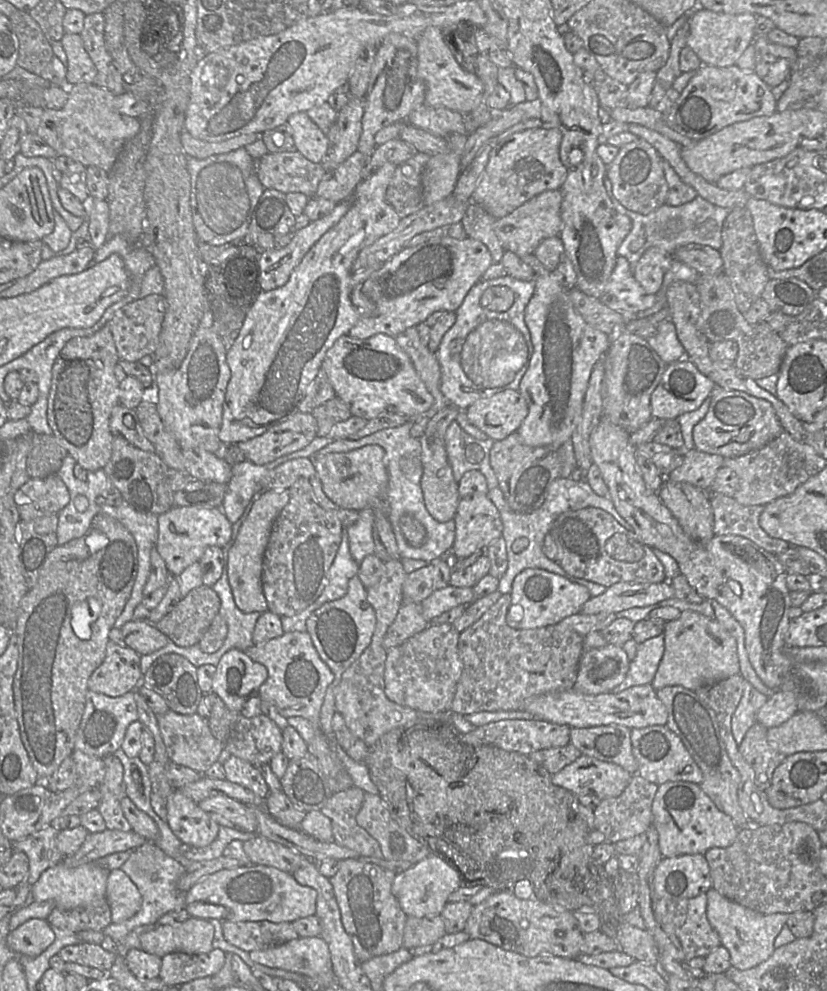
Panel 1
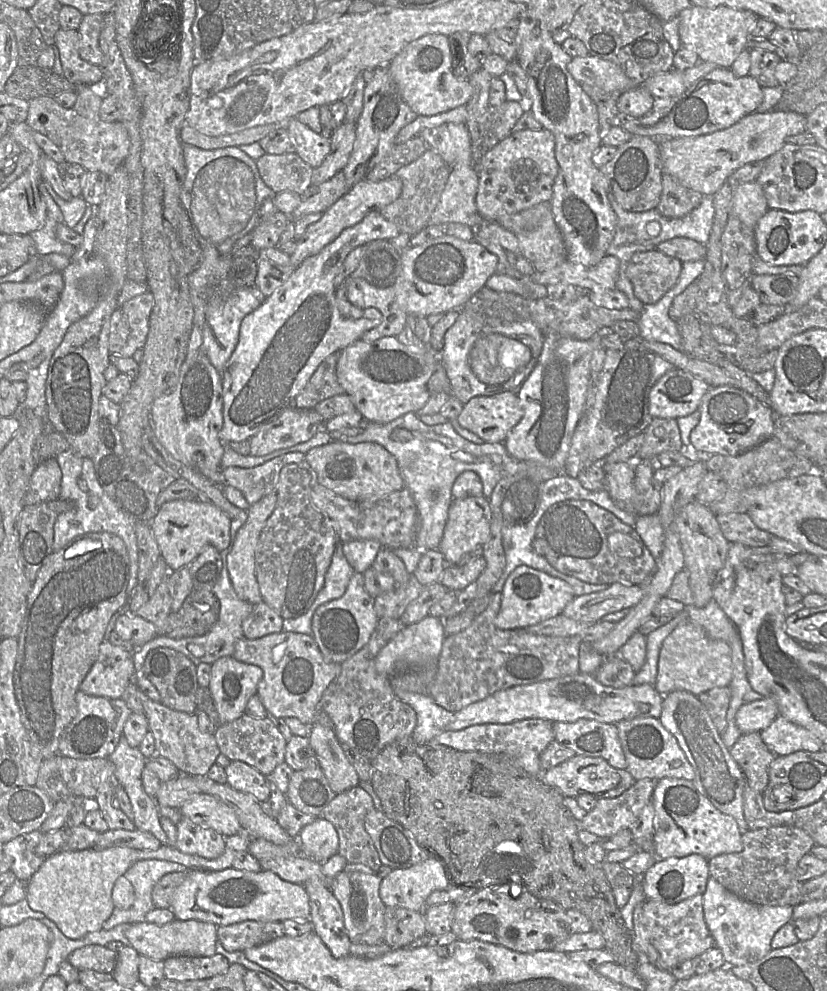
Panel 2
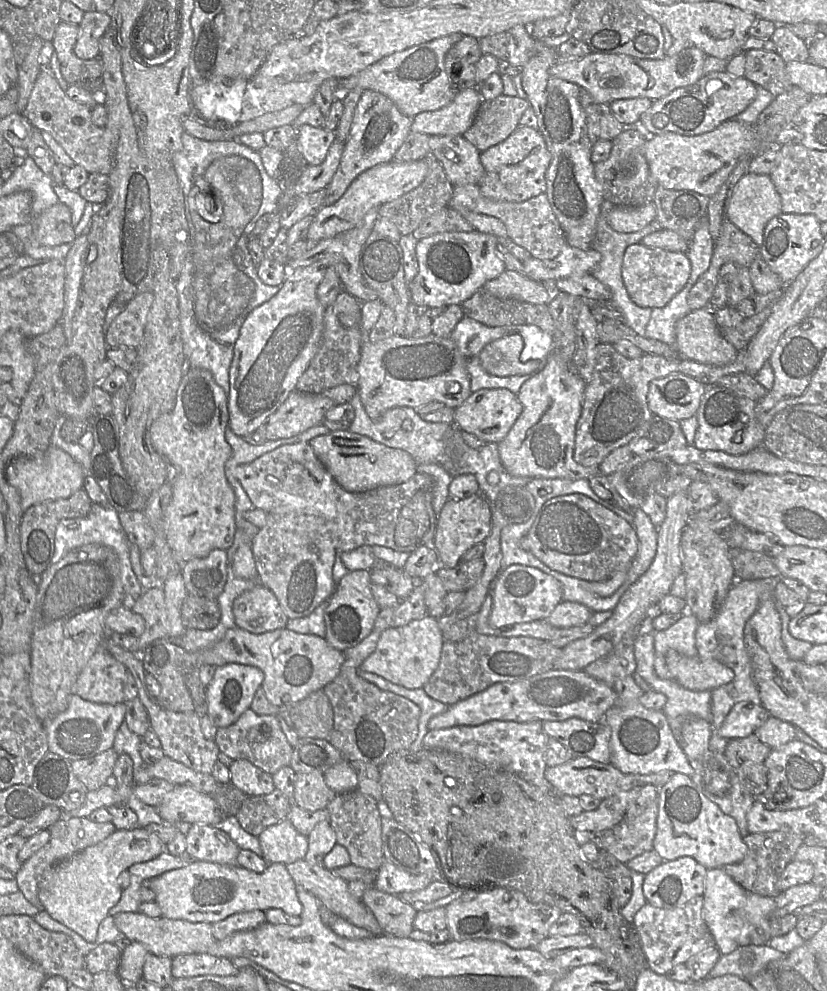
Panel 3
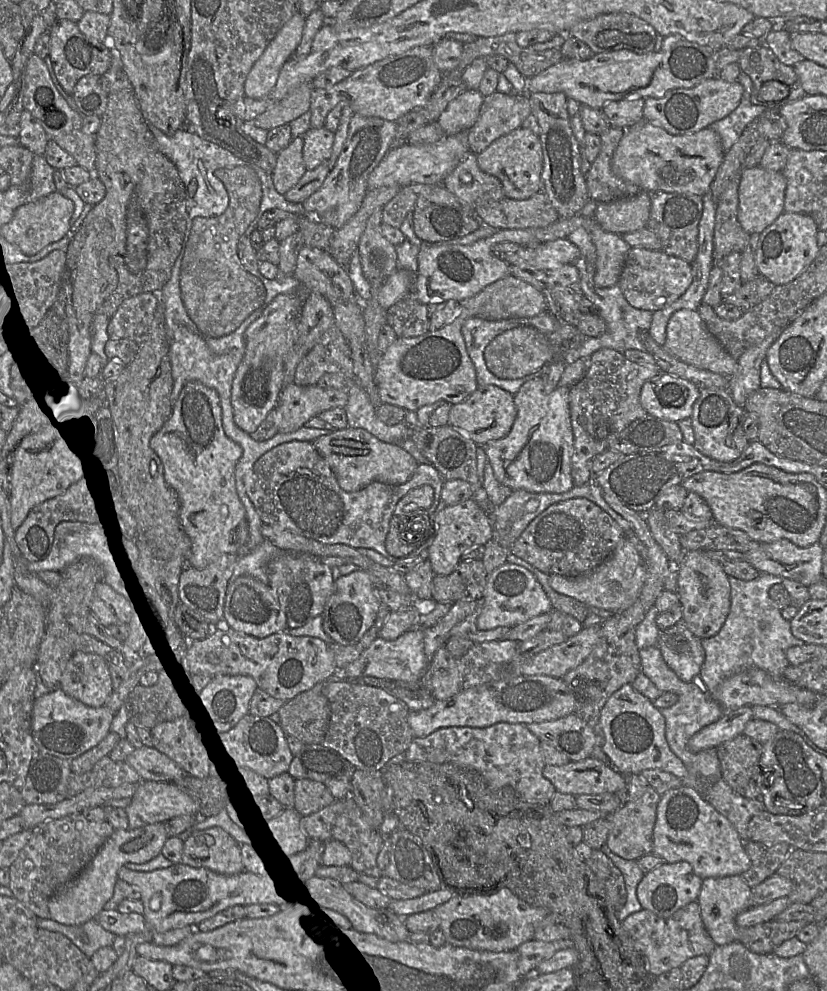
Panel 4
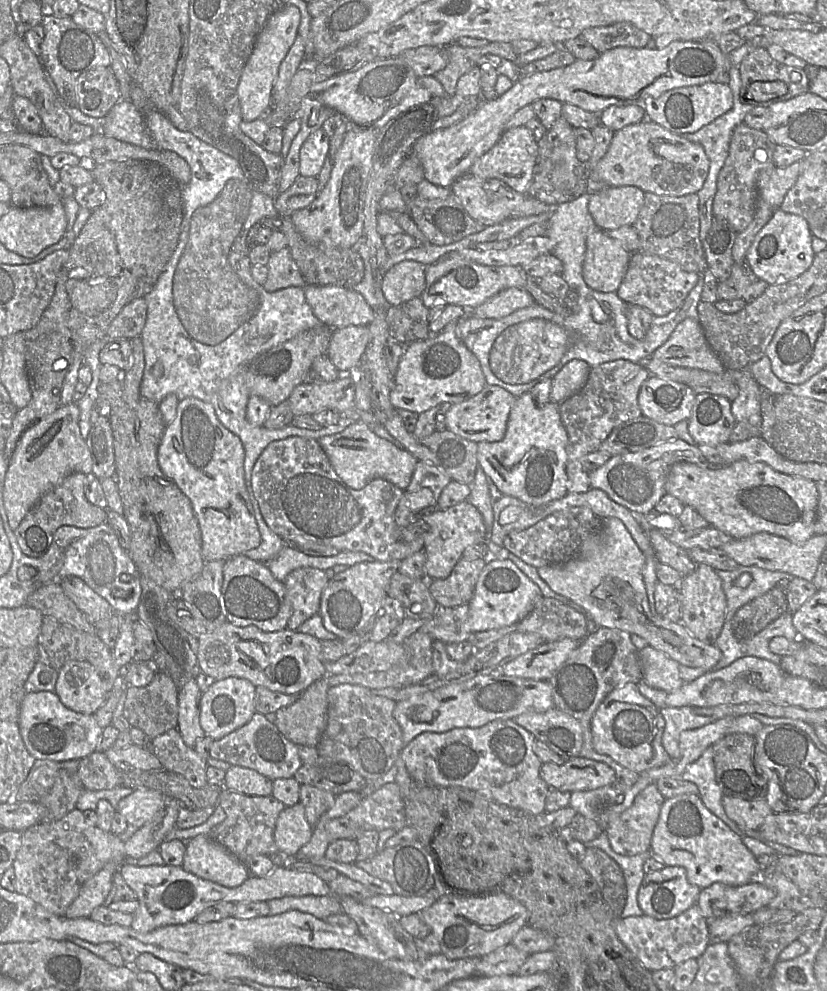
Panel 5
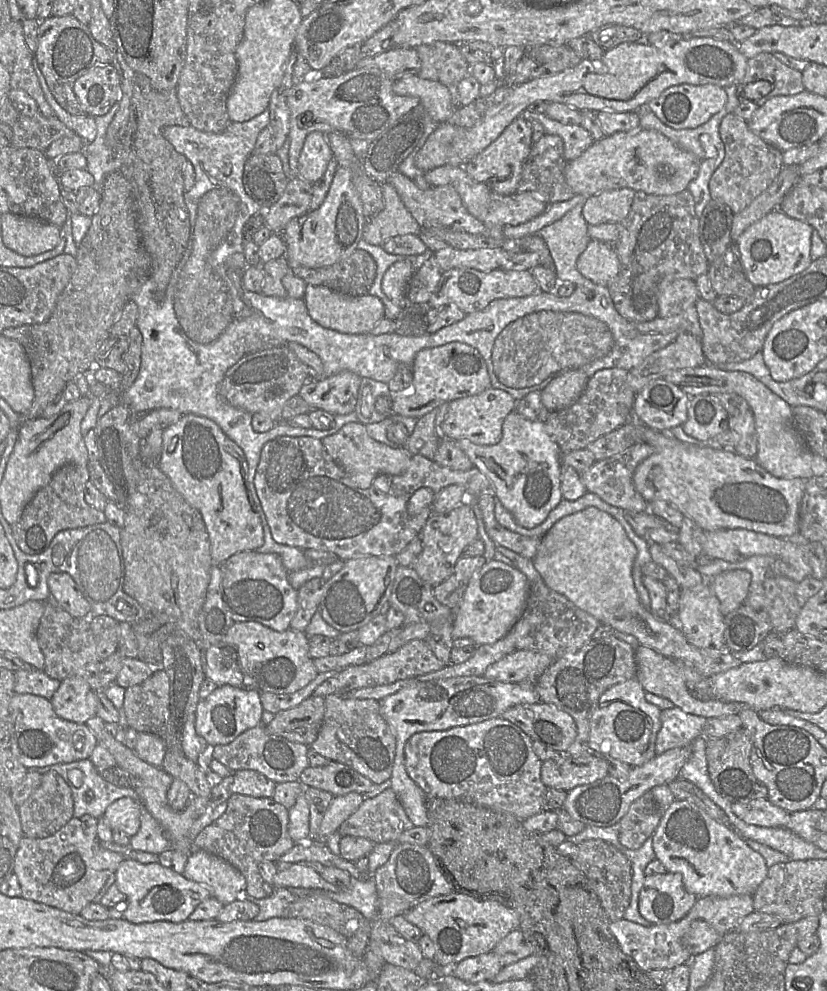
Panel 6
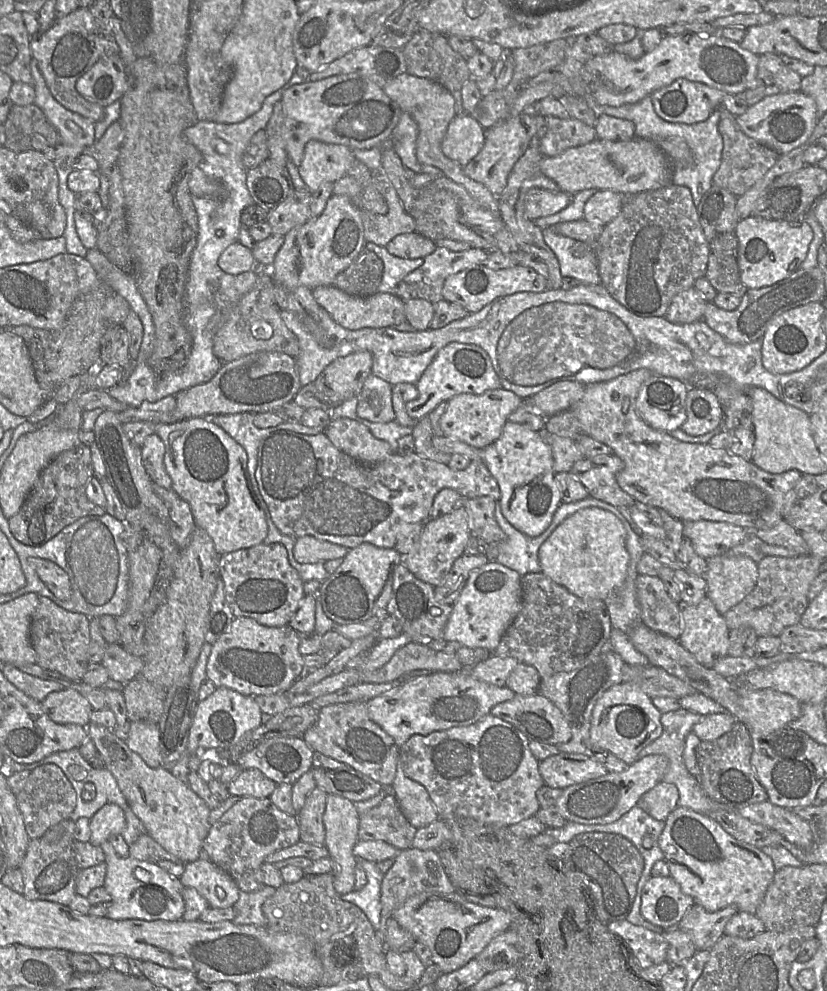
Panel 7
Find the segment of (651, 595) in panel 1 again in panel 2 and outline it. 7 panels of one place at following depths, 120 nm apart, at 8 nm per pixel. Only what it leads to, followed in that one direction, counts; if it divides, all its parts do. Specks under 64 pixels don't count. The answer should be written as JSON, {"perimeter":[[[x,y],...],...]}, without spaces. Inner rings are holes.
{"perimeter":[[[615,582],[603,591],[575,596],[562,614],[574,620],[596,623],[606,614],[632,608],[642,597],[639,585]]]}

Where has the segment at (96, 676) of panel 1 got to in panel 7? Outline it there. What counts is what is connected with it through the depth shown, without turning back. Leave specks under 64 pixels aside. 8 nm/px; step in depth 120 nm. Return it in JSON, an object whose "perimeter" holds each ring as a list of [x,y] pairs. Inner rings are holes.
{"perimeter":[[[71,688],[49,693],[41,701],[43,711],[57,724],[77,724],[87,729],[92,707],[88,700]]]}

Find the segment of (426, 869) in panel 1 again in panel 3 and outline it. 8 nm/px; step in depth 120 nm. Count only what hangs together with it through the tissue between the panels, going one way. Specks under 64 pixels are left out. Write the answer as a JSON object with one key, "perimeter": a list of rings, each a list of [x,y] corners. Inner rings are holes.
{"perimeter":[[[383,860],[373,886],[382,892],[400,895],[404,892],[424,889],[432,881],[435,880],[426,874],[411,874],[397,868],[389,861]]]}

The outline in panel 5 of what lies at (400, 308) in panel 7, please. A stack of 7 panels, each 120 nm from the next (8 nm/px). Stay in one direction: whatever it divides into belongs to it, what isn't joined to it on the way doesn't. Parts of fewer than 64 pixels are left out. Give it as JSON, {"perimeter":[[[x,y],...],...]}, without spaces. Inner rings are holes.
{"perimeter":[[[306,285],[304,293],[313,314],[332,329],[367,326],[374,319],[374,310],[363,295],[352,288]]]}

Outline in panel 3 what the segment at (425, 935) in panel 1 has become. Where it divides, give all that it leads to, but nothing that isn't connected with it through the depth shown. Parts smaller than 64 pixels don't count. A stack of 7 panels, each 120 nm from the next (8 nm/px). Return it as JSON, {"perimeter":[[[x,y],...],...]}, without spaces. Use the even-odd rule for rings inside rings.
{"perimeter":[[[373,886],[365,891],[362,903],[375,916],[384,934],[407,938],[414,929],[417,910],[397,895],[382,892]]]}

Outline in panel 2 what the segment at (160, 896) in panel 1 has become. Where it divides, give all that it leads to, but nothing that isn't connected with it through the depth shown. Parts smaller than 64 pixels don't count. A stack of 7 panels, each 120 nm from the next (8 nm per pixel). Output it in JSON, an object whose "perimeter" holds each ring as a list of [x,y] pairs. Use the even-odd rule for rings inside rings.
{"perimeter":[[[141,859],[125,873],[135,891],[135,901],[128,909],[115,907],[109,918],[103,923],[104,930],[110,930],[123,923],[146,922],[146,915],[155,908],[152,890],[155,884],[166,874],[189,870],[186,866],[167,860]]]}

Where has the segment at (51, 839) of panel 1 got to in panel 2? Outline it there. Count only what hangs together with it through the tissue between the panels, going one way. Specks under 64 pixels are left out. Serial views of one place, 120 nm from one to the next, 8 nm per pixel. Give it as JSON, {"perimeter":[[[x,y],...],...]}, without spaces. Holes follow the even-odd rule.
{"perimeter":[[[35,830],[19,835],[3,844],[4,855],[17,879],[27,882],[39,869],[46,857],[36,854],[35,848],[43,833]]]}

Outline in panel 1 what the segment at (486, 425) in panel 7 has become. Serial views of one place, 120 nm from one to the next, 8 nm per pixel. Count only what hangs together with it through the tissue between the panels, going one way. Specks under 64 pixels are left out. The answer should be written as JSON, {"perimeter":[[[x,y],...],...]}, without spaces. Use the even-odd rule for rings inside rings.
{"perimeter":[[[507,389],[475,401],[466,409],[471,424],[498,441],[516,432],[528,415],[528,404],[519,390]]]}

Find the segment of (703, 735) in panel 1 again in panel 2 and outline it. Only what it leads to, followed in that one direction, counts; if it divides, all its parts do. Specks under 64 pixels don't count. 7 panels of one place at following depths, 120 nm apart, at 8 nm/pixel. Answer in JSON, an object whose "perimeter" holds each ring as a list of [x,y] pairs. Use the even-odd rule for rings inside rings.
{"perimeter":[[[676,690],[664,695],[659,720],[674,735],[693,767],[695,778],[692,782],[697,791],[720,812],[732,816],[737,822],[740,833],[745,834],[749,828],[743,811],[743,793],[746,786],[744,773],[732,758],[730,750],[725,746],[721,734],[699,698],[685,690]]]}

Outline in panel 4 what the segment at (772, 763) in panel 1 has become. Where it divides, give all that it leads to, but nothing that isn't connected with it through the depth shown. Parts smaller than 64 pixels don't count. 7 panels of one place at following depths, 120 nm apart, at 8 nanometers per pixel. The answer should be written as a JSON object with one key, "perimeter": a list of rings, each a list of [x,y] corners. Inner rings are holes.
{"perimeter":[[[743,734],[716,747],[722,779],[739,795],[761,799],[760,758],[763,745]]]}

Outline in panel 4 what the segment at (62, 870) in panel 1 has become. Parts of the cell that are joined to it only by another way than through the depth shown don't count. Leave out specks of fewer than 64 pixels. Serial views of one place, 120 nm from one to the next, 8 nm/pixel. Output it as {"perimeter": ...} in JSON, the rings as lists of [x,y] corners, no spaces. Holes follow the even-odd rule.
{"perimeter":[[[153,823],[133,830],[114,830],[84,870],[48,903],[50,918],[64,925],[80,926],[95,918],[112,898],[118,871],[127,862],[146,863],[161,853],[168,835],[165,823]]]}

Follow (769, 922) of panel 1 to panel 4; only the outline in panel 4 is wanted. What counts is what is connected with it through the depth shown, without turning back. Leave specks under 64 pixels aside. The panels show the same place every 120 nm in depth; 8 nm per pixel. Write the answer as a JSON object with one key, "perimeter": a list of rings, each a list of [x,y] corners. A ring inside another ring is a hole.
{"perimeter":[[[726,876],[706,878],[702,881],[702,888],[697,902],[704,926],[714,943],[718,946],[732,942],[739,942],[736,917],[743,911],[751,908],[751,888],[741,876]]]}

